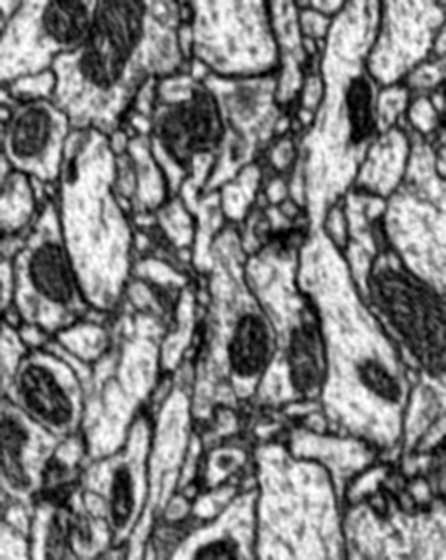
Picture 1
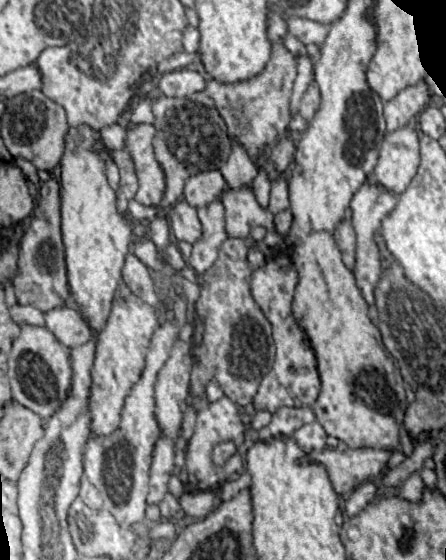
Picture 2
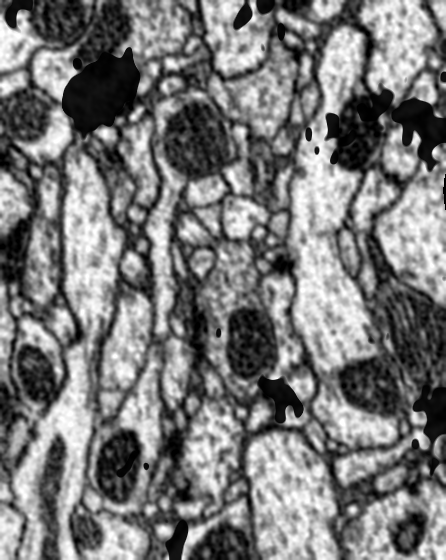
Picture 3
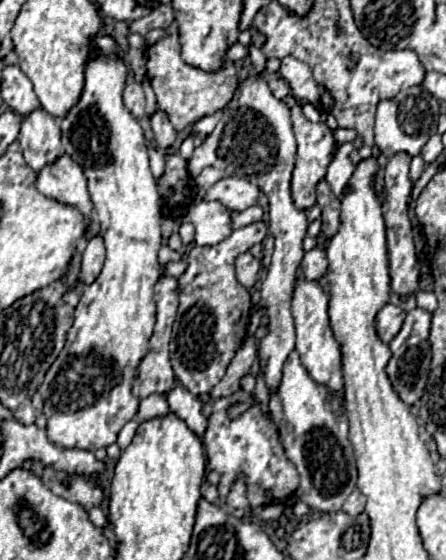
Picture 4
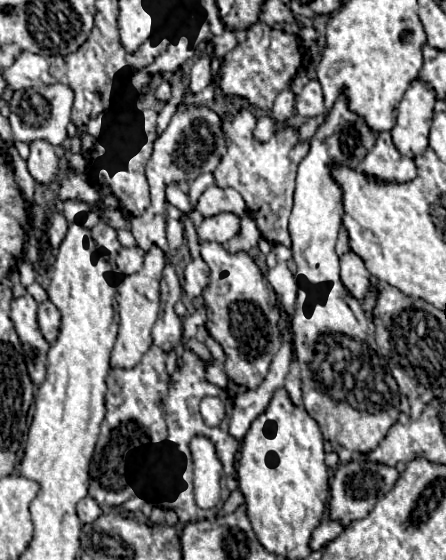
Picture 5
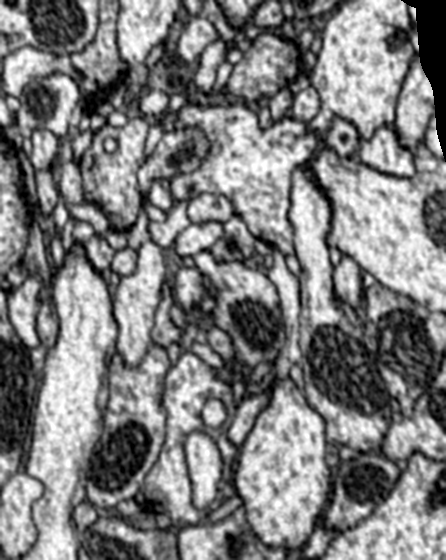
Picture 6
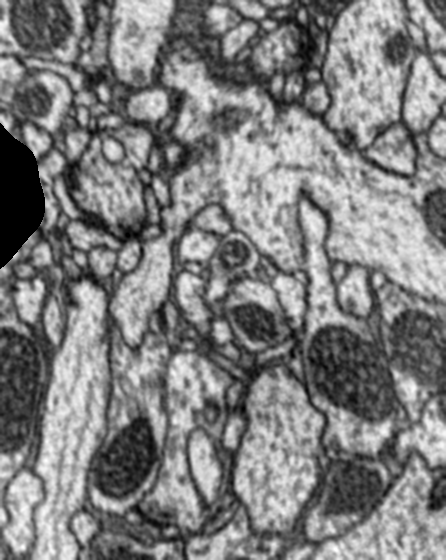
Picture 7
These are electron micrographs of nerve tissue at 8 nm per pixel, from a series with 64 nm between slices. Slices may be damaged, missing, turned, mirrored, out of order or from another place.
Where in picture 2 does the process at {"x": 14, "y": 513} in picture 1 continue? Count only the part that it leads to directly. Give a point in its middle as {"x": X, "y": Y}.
{"x": 6, "y": 494}

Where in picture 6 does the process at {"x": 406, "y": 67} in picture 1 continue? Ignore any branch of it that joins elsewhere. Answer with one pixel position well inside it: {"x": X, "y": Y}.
{"x": 366, "y": 51}

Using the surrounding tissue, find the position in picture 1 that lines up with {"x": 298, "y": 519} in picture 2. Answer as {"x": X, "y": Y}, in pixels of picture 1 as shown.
{"x": 299, "y": 509}

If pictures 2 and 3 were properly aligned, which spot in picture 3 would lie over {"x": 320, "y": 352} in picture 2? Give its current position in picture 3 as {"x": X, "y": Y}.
{"x": 320, "y": 352}

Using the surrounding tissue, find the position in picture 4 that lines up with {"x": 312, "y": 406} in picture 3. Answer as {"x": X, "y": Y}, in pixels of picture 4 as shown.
{"x": 133, "y": 406}

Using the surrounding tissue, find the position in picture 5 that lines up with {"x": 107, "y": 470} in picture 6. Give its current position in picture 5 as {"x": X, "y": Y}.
{"x": 109, "y": 467}

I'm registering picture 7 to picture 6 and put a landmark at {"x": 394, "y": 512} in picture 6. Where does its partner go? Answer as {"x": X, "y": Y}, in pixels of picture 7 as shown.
{"x": 384, "y": 522}

